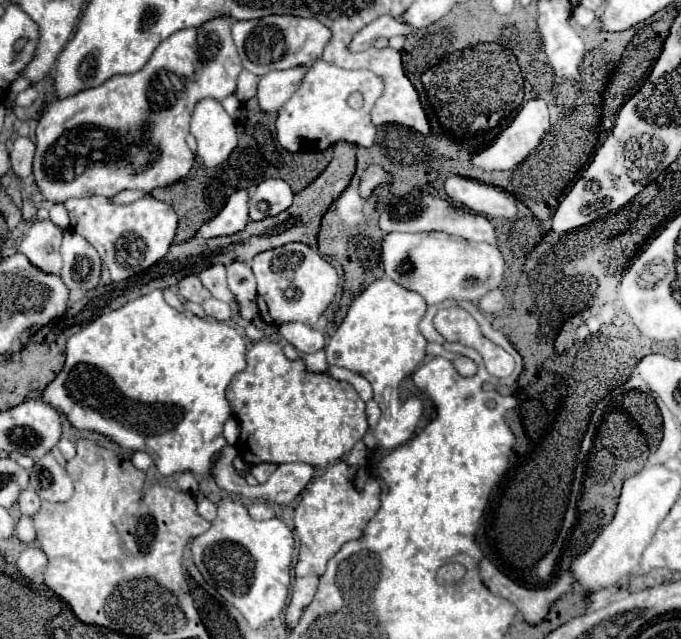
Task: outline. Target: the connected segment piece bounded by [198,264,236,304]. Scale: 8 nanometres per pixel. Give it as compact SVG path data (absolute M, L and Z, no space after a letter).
M214 264L206 270L202 270L202 274L198 274L198 276L214 298L224 300L228 304L236 302L236 296L230 292L230 288L226 284L226 266L224 264Z

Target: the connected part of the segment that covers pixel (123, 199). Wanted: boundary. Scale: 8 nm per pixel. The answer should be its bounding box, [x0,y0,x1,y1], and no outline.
[110,190,146,204]

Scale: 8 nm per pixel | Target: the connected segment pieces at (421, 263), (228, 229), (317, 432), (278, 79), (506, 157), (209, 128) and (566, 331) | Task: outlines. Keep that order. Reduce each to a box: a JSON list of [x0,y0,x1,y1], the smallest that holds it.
[[382,232,504,306],[196,190,248,238],[226,340,368,468],[258,66,308,112],[472,98,550,170],[190,98,236,166],[554,312,588,354]]

